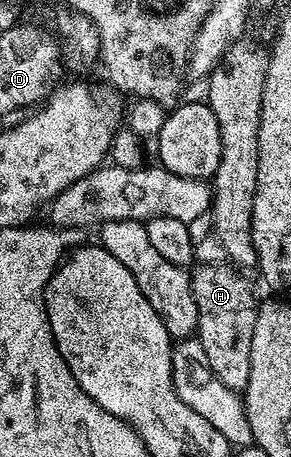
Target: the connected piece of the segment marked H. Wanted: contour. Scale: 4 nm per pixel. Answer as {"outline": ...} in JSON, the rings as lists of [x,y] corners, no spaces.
{"outline":[[[200,265],[195,270],[194,268],[190,273],[190,283],[191,283],[191,293],[196,301],[197,309],[199,311],[199,321],[197,328],[197,338],[201,347],[204,350],[204,361],[207,365],[208,369],[212,372],[213,376],[220,380],[224,386],[230,388],[234,392],[240,393],[243,392],[249,381],[250,375],[250,353],[252,351],[252,337],[254,335],[254,327],[256,327],[256,319],[258,313],[258,299],[254,297],[254,291],[249,283],[249,281],[243,276],[245,275],[241,270],[238,270],[236,267],[232,265]]]}

